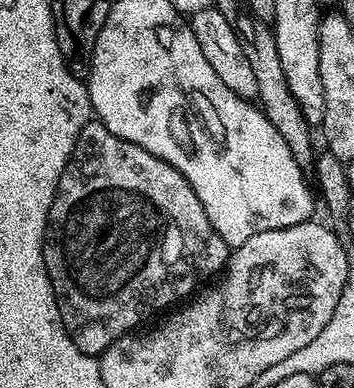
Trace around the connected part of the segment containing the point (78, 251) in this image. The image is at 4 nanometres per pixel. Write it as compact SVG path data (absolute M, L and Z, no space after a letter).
M90 122L86 126L82 126L82 134L78 134L78 142L66 162L64 173L56 187L54 202L50 206L48 215L48 225L44 231L44 265L56 295L64 328L70 334L74 346L78 346L78 350L82 350L87 356L99 358L115 340L135 333L139 329L136 327L143 320L158 315L163 308L171 309L173 306L187 301L201 287L199 284L203 280L210 279L215 272L216 275L223 273L229 255L230 245L212 229L212 223L210 218L206 218L206 210L202 206L202 202L198 202L198 194L194 194L190 182L186 182L184 175L178 170L174 170L174 166L170 166L162 158L150 154L150 150L142 150L142 146L134 146L134 142L126 142L122 138L118 138L118 134L110 134L110 130L106 130L106 126L102 123Z

